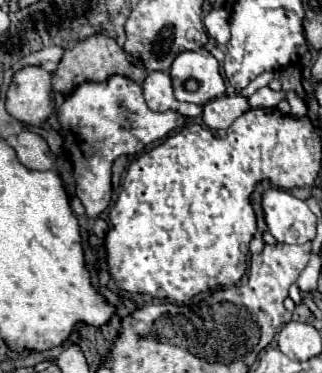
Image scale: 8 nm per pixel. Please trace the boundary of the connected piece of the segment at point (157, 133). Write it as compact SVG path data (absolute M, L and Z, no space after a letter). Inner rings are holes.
M111 76L105 82L85 82L77 86L59 108L65 150L73 162L77 198L83 202L89 218L97 218L111 202L111 164L121 154L137 154L147 144L165 138L187 122L185 116L167 110L153 112L147 108L141 86L125 76Z

